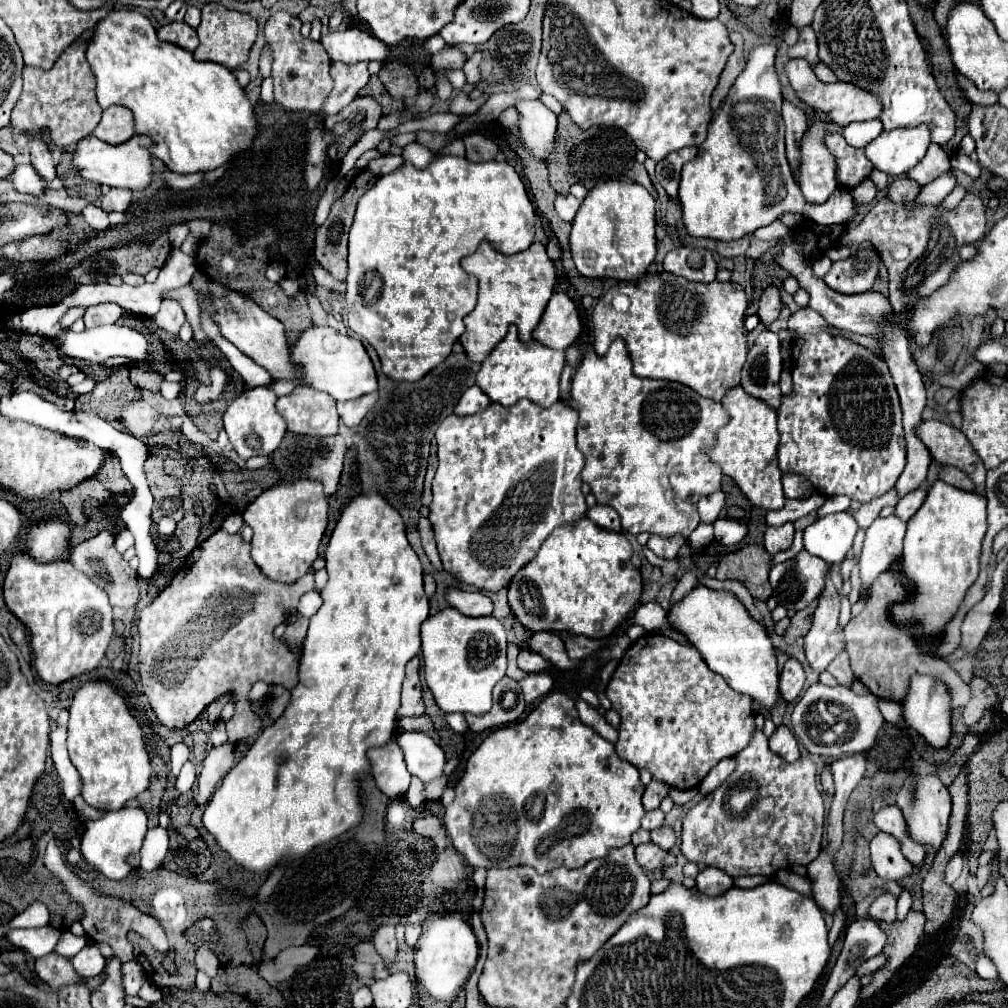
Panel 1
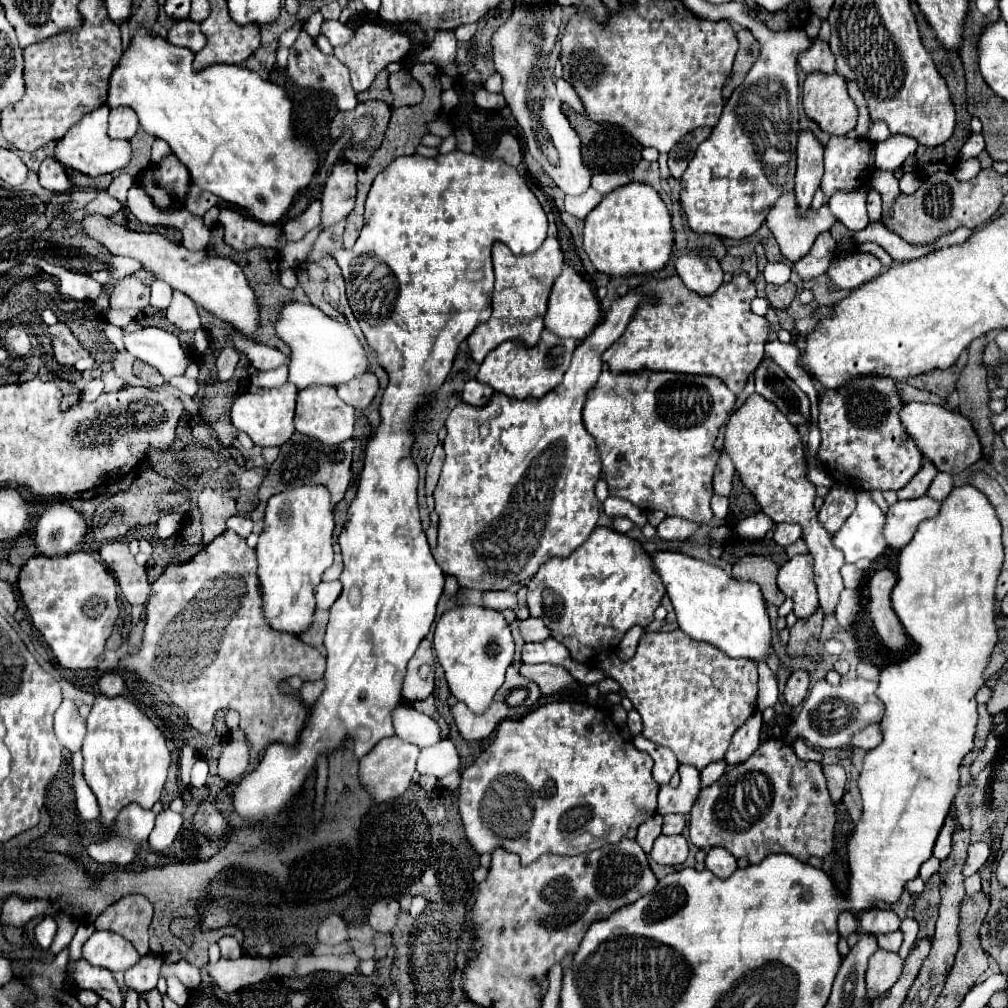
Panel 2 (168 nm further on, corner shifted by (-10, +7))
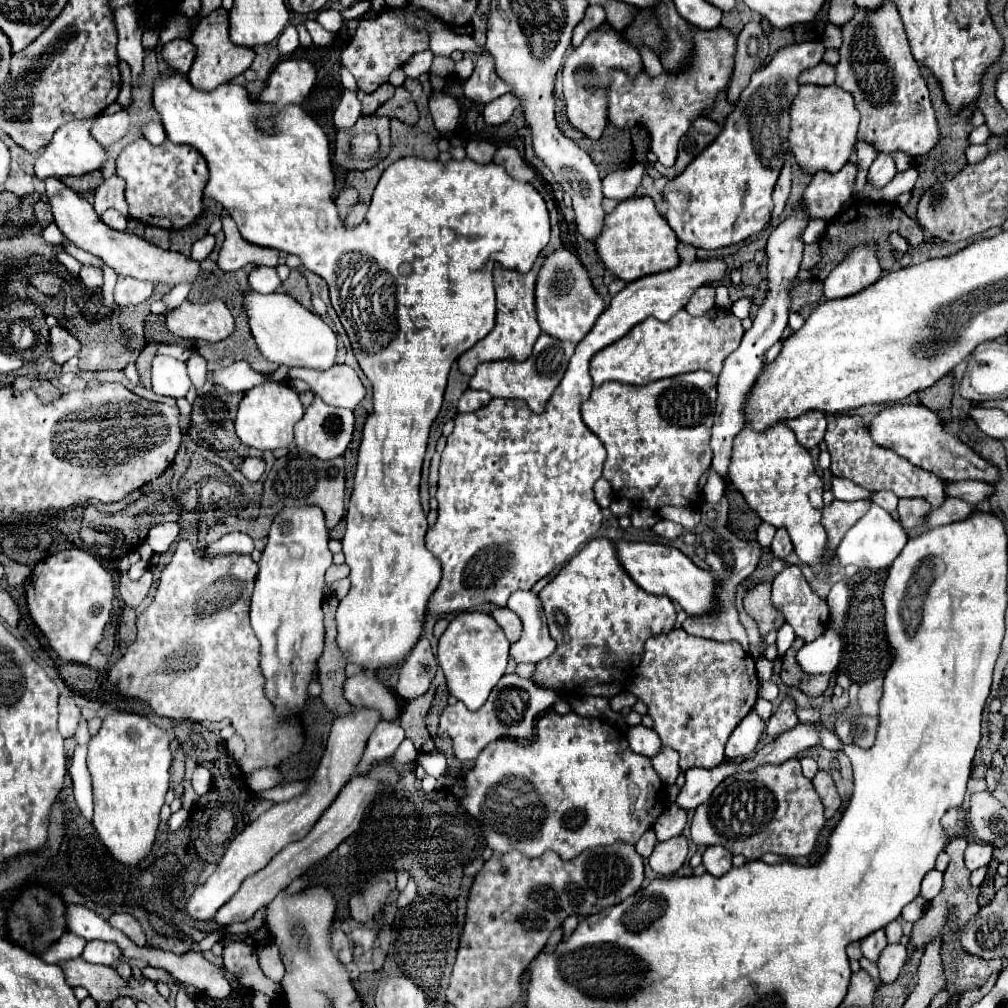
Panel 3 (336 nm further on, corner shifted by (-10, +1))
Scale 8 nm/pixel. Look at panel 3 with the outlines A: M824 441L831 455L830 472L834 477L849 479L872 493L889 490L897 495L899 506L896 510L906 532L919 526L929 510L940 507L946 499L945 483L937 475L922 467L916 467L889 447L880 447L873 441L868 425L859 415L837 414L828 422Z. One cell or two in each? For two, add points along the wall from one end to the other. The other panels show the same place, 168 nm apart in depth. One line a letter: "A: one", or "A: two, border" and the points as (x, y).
A: two, border (899, 498), (922, 497), (932, 507)

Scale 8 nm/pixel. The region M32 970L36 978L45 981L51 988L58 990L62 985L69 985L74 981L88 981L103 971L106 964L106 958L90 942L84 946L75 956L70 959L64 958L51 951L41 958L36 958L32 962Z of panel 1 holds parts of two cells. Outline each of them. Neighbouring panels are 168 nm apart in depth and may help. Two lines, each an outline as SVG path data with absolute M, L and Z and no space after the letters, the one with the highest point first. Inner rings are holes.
M90 942L84 946L75 956L70 958L70 964L74 968L74 972L77 975L84 978L84 982L98 976L103 971L103 967L106 964L106 958L96 948L96 946Z
M51 951L41 958L36 958L32 963L35 964L35 967L32 965L34 974L36 970L39 974L36 975L36 978L45 981L55 990L62 988L62 985L72 984L74 981L84 981L84 978L74 972L70 959L56 954L55 951Z

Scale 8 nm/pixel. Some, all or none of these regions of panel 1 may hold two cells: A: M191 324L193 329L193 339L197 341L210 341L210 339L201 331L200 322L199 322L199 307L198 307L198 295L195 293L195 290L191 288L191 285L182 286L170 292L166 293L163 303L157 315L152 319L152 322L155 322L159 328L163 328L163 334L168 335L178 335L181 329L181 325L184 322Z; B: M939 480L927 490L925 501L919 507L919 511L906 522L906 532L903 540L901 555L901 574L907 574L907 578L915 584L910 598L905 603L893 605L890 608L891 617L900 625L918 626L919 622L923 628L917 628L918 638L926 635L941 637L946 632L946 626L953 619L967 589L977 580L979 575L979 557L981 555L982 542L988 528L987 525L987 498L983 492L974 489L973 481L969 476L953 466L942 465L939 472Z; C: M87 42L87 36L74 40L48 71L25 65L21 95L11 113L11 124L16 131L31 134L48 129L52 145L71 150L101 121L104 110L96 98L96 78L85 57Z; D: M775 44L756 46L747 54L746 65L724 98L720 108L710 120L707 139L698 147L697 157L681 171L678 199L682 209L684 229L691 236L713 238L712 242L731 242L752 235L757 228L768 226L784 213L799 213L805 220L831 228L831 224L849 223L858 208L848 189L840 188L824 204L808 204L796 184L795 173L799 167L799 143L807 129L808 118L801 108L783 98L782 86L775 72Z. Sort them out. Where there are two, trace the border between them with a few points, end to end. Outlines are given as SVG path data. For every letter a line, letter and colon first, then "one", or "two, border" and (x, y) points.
A: two, border (165, 298), (174, 297), (181, 304), (187, 319)
B: two, border (940, 479), (965, 490), (974, 490)
C: one
D: two, border (783, 98), (779, 112), (785, 128), (785, 155), (789, 167), (794, 174)

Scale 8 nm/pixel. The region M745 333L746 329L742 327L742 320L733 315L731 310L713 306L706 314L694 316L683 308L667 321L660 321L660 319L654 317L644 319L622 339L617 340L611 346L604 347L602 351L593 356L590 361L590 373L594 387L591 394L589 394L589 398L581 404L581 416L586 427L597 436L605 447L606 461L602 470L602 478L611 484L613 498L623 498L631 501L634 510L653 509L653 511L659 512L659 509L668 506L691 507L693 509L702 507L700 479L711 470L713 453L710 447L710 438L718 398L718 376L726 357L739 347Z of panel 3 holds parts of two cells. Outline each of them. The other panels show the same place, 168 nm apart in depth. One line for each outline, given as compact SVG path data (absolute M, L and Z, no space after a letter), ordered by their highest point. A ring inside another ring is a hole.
M716 306L701 316L690 315L683 308L667 321L651 317L635 325L622 339L595 354L590 361L591 377L594 386L598 386L608 381L646 385L658 379L699 370L719 376L726 357L739 347L745 333L741 319L733 315L731 310Z
M699 370L693 373L676 375L676 377L658 379L657 381L646 383L646 385L631 385L608 381L593 387L591 394L589 394L589 398L581 404L581 416L586 427L597 436L605 447L606 461L602 470L602 478L611 484L613 498L623 498L627 499L627 501L631 501L634 510L653 509L653 511L659 512L659 509L668 506L691 507L693 509L702 507L700 479L705 477L707 472L711 470L713 453L710 447L710 438L712 435L718 398L717 383L718 376L709 373L709 371Z

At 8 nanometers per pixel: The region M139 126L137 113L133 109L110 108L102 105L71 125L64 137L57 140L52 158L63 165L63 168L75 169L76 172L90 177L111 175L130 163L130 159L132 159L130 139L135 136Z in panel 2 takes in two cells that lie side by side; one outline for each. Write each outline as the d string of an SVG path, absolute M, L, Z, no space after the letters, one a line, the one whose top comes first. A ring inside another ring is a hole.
M102 105L74 122L64 137L57 140L52 158L63 168L75 169L90 177L111 175L125 168L132 159L132 146L130 140L110 139L107 134L109 114L110 107Z
M128 107L110 108L108 115L107 134L110 139L130 140L140 123L137 118L137 113Z

